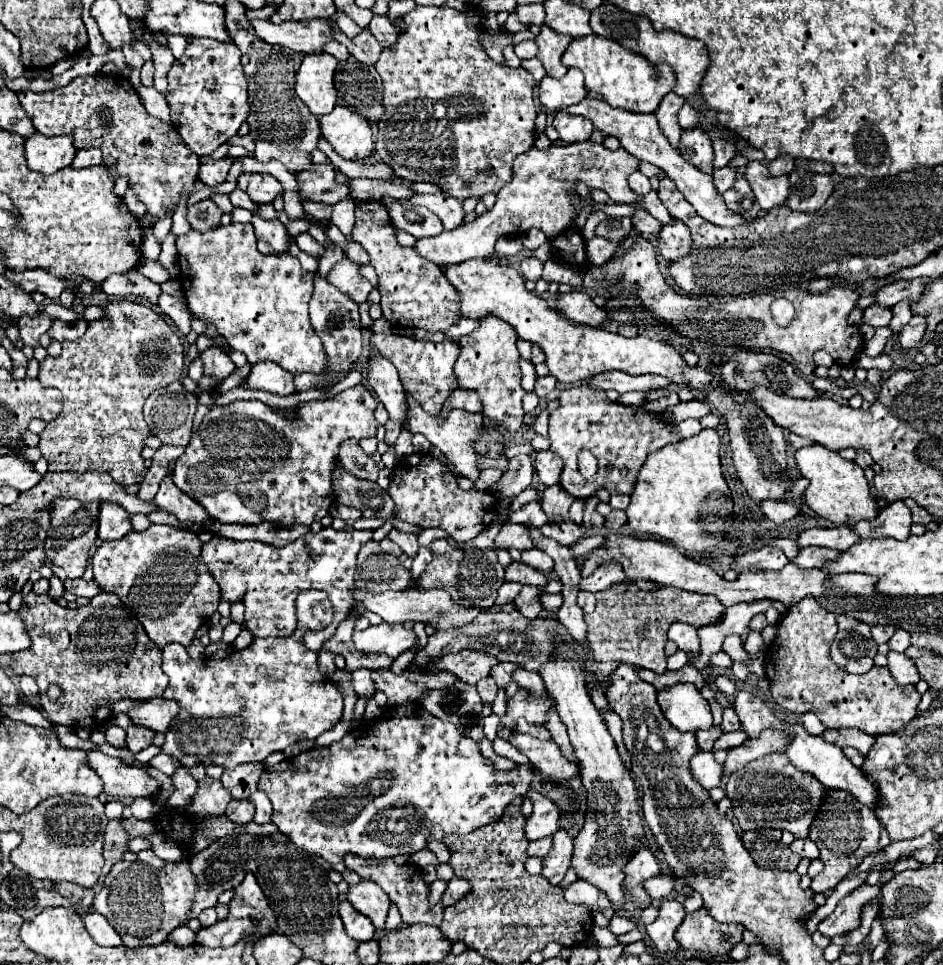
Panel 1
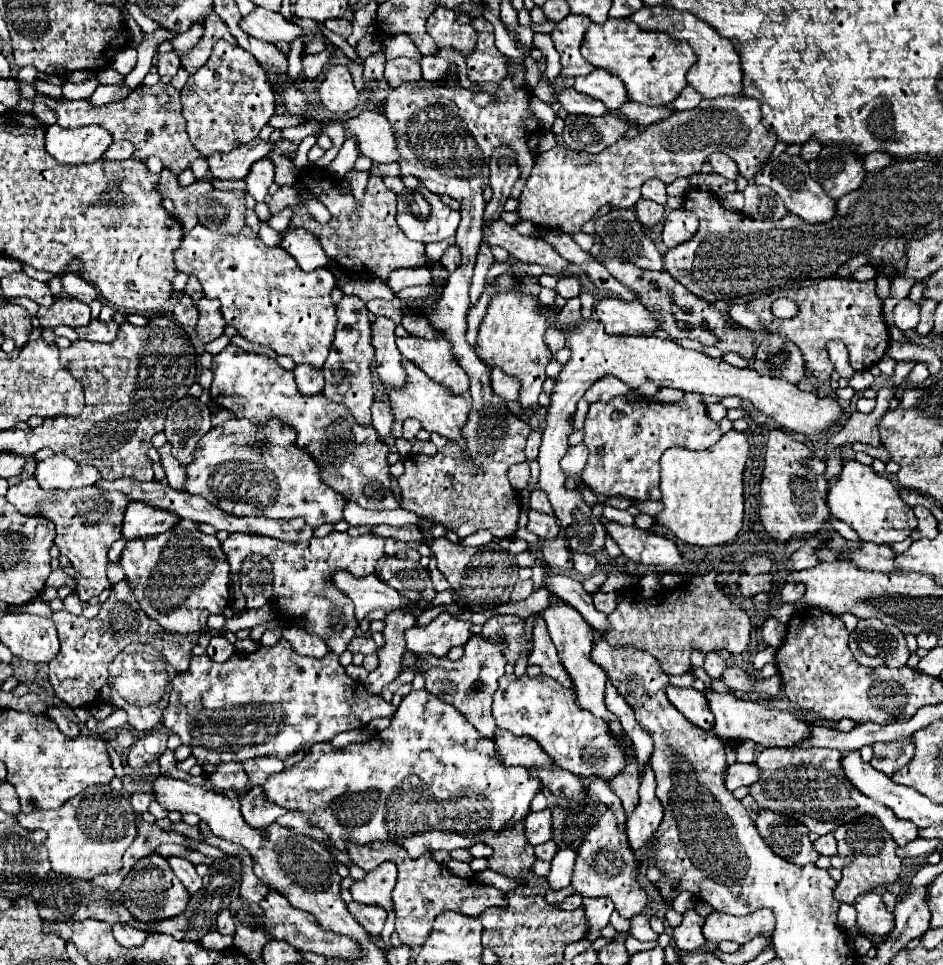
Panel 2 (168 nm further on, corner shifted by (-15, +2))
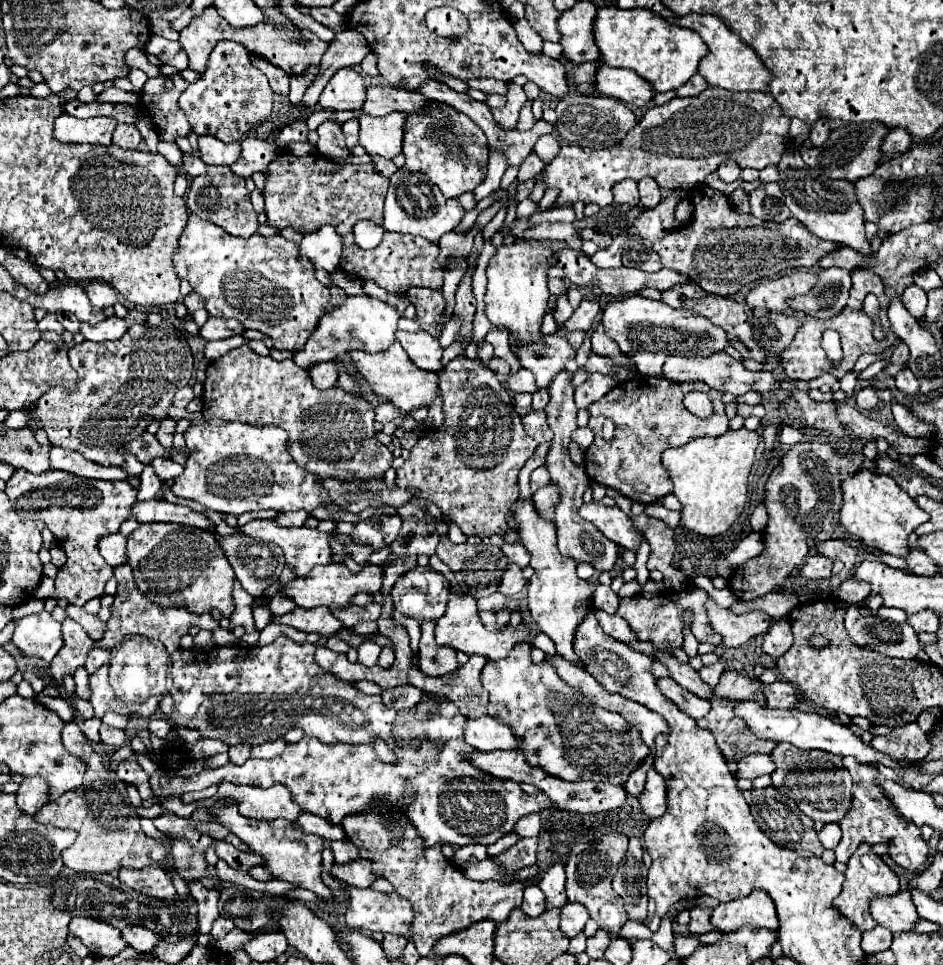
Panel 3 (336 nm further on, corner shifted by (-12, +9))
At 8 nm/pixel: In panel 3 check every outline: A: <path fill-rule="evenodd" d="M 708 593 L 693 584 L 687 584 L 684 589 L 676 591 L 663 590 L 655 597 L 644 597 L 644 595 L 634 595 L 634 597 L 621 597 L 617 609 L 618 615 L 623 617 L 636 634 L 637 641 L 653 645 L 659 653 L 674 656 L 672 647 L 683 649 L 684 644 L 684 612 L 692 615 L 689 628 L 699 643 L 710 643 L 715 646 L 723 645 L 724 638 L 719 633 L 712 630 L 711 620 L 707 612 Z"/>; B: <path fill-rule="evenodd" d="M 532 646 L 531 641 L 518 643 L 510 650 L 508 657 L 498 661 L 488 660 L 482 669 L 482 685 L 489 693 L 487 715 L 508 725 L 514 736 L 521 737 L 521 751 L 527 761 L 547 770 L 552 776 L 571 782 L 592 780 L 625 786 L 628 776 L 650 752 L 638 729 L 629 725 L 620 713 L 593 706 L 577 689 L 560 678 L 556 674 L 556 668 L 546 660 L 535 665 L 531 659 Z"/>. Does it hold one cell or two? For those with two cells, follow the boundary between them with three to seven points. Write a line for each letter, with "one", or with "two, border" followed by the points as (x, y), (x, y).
A: one
B: one

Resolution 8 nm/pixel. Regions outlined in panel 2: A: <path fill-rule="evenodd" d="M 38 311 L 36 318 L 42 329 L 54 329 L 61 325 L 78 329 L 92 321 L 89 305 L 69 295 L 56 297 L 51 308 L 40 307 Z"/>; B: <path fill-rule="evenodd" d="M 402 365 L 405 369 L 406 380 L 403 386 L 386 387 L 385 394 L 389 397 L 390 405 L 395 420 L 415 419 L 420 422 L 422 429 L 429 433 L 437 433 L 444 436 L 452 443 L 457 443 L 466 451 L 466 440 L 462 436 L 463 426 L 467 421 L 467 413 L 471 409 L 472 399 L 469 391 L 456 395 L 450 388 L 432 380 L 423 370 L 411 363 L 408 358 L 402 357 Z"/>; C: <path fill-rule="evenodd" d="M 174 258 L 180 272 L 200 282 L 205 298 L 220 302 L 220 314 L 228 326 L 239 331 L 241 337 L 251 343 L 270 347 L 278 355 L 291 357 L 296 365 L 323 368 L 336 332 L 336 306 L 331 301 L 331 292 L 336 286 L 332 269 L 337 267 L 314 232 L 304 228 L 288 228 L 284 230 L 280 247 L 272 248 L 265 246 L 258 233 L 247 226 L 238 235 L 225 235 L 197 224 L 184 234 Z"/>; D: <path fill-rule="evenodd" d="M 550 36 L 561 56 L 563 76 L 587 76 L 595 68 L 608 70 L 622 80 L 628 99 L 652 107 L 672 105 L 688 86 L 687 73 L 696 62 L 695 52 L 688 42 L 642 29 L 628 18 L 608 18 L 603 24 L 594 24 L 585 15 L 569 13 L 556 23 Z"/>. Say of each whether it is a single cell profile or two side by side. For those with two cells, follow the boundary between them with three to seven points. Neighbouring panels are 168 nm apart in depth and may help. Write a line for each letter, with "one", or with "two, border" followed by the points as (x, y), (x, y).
A: one
B: one
C: two, border (280, 247), (303, 270), (311, 271), (319, 267), (326, 267), (331, 270)
D: two, border (590, 22), (583, 34), (579, 51), (595, 67)

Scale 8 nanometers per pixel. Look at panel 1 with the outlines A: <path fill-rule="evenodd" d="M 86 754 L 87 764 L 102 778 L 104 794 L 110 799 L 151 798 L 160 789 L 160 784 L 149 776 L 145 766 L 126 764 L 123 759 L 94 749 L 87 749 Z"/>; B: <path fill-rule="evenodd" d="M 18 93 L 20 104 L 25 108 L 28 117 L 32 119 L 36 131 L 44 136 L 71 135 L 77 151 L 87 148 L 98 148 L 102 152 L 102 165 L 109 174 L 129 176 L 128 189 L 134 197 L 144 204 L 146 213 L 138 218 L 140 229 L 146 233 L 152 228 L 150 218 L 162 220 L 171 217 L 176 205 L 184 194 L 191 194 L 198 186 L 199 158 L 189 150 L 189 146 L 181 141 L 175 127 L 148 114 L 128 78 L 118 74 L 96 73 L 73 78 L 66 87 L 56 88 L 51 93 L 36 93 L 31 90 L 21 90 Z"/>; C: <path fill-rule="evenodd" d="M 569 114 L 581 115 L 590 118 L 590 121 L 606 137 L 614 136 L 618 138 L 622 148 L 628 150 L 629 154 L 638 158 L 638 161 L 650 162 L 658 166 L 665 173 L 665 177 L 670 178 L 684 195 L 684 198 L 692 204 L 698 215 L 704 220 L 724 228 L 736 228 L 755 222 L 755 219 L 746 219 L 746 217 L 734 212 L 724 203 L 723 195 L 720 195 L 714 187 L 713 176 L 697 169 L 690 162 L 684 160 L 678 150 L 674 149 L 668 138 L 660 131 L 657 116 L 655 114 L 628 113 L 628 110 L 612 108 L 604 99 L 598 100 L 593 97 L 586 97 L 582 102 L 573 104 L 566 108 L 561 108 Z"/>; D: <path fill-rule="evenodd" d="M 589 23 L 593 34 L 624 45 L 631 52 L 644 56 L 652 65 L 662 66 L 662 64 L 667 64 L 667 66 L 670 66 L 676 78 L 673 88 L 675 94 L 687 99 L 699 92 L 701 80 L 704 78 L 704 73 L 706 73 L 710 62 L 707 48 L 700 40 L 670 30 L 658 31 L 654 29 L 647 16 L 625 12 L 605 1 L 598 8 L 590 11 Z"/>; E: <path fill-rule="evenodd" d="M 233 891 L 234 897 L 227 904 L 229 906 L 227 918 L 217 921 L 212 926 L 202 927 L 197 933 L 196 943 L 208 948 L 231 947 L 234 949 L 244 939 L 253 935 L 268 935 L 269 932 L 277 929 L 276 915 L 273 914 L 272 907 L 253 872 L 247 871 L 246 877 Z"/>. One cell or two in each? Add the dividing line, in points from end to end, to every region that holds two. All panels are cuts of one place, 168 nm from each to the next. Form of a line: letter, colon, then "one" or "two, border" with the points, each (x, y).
A: one
B: one
C: one
D: one
E: one

